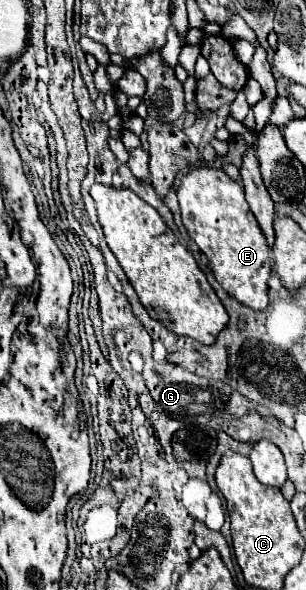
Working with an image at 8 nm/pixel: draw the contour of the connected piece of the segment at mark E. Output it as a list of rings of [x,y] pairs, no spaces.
[[[194,168],[182,178],[178,202],[182,222],[190,238],[210,260],[218,284],[248,308],[264,310],[268,306],[268,278],[272,276],[272,258],[266,238],[244,200],[244,188],[234,182],[222,168]]]

